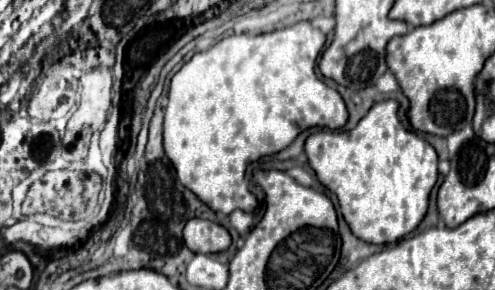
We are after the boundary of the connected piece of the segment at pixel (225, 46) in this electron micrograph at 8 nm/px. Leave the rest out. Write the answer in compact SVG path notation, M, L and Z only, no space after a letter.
M298 22L290 28L282 28L282 30L272 30L272 32L266 32L266 34L258 34L258 36L250 36L250 34L234 34L234 36L228 36L220 42L216 42L210 50L206 52L198 52L192 56L192 60L188 60L174 76L172 76L172 82L170 82L170 92L168 92L168 106L164 108L164 150L168 152L168 158L170 162L174 164L176 168L176 174L178 174L178 180L188 188L192 190L204 204L208 204L214 212L222 212L222 214L230 214L234 210L244 210L244 212L254 212L256 208L256 196L246 188L244 184L244 172L246 172L246 166L253 162L258 161L268 154L276 154L280 150L284 150L286 146L292 144L292 140L312 128L312 126L320 126L320 128L330 128L330 130L338 130L342 128L346 122L348 122L348 110L346 110L346 104L342 100L342 96L326 86L318 76L316 76L316 58L320 54L320 50L324 48L324 42L326 42L326 36L314 28L310 22Z

